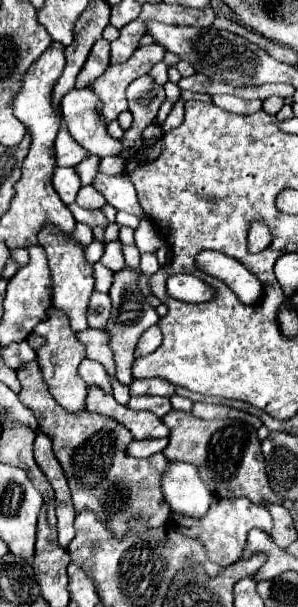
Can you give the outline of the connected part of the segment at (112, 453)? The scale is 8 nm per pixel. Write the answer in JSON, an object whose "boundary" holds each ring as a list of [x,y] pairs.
{"boundary":[[[36,360],[18,372],[18,380],[22,382],[22,392],[18,394],[20,402],[36,416],[40,424],[38,432],[48,434],[54,440],[54,454],[66,472],[76,512],[96,512],[96,516],[100,516],[100,520],[108,524],[108,530],[118,538],[128,534],[130,518],[144,520],[146,528],[164,526],[168,522],[170,506],[164,502],[160,486],[160,476],[164,474],[168,460],[162,454],[132,458],[126,454],[126,446],[132,442],[132,434],[126,426],[88,410],[68,412],[66,408],[60,408],[60,404],[52,400]]]}

